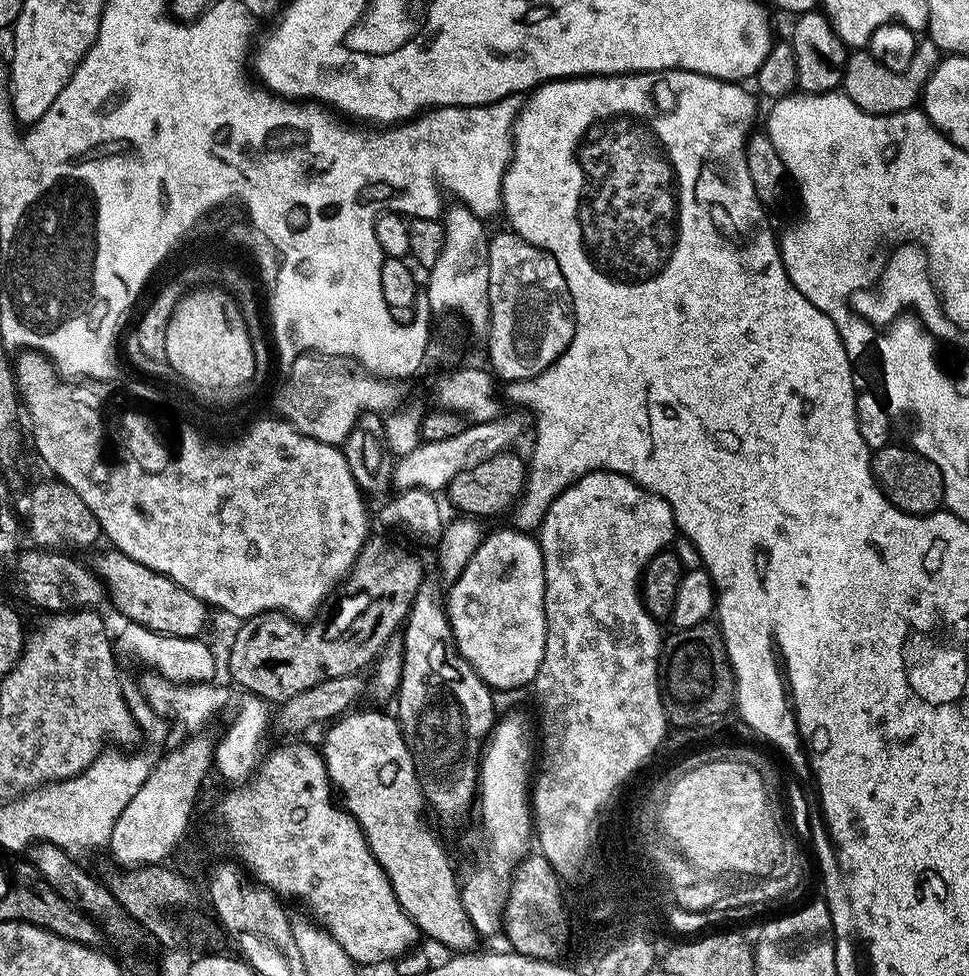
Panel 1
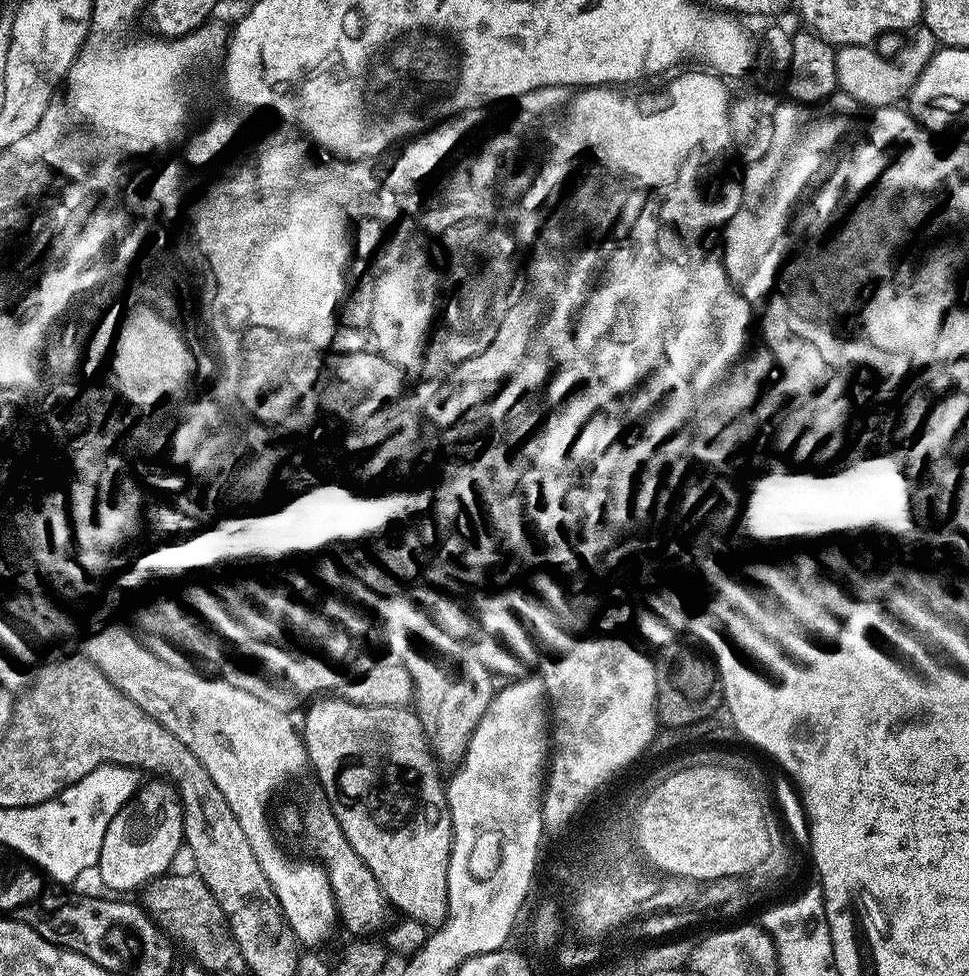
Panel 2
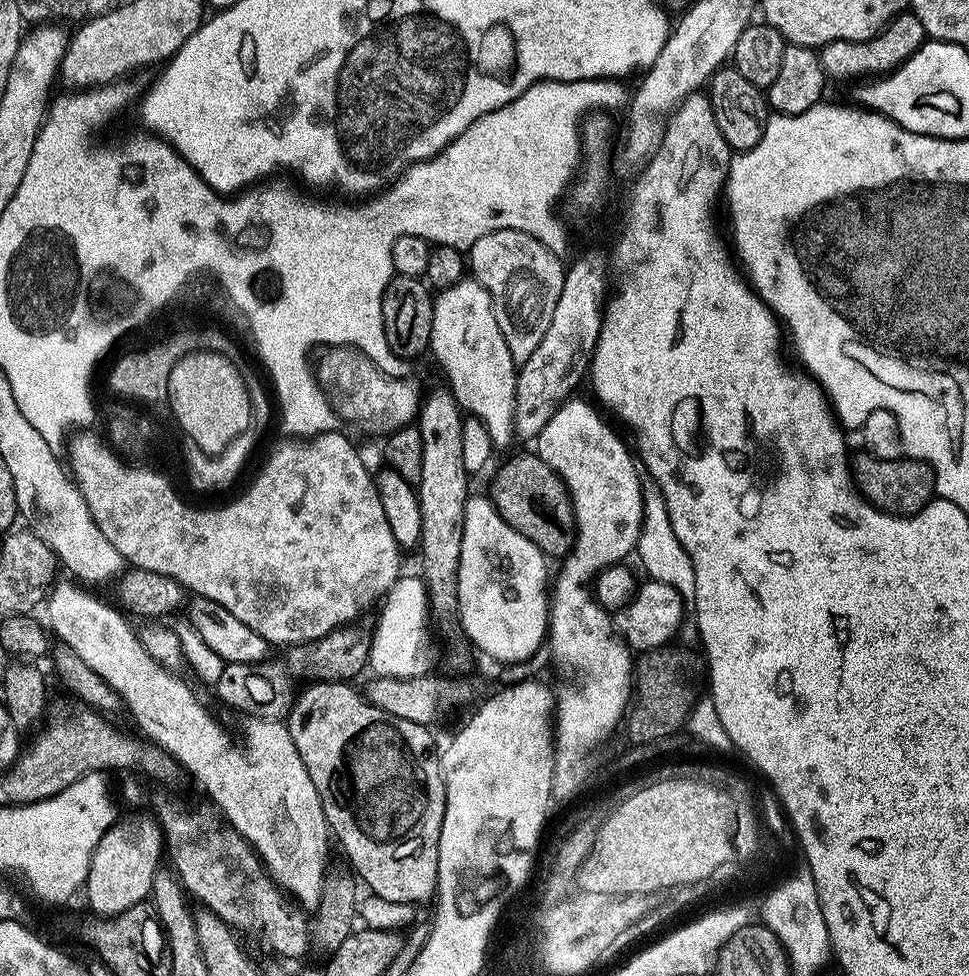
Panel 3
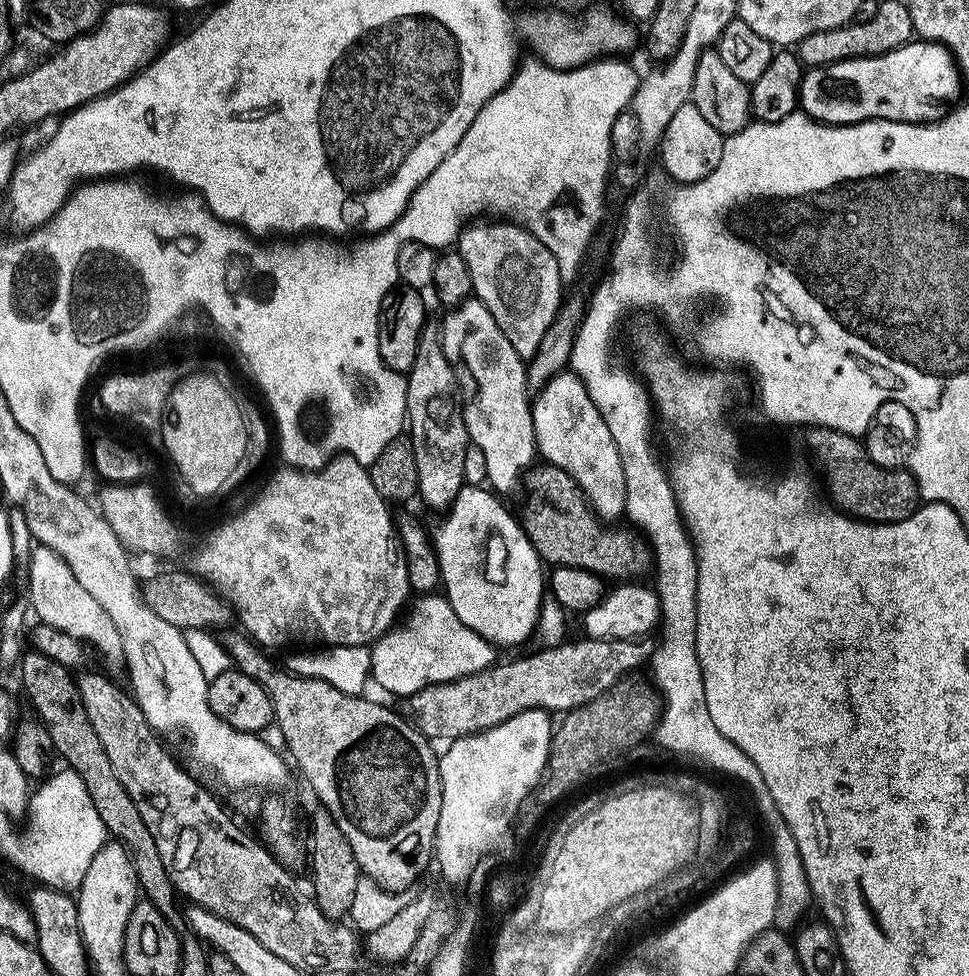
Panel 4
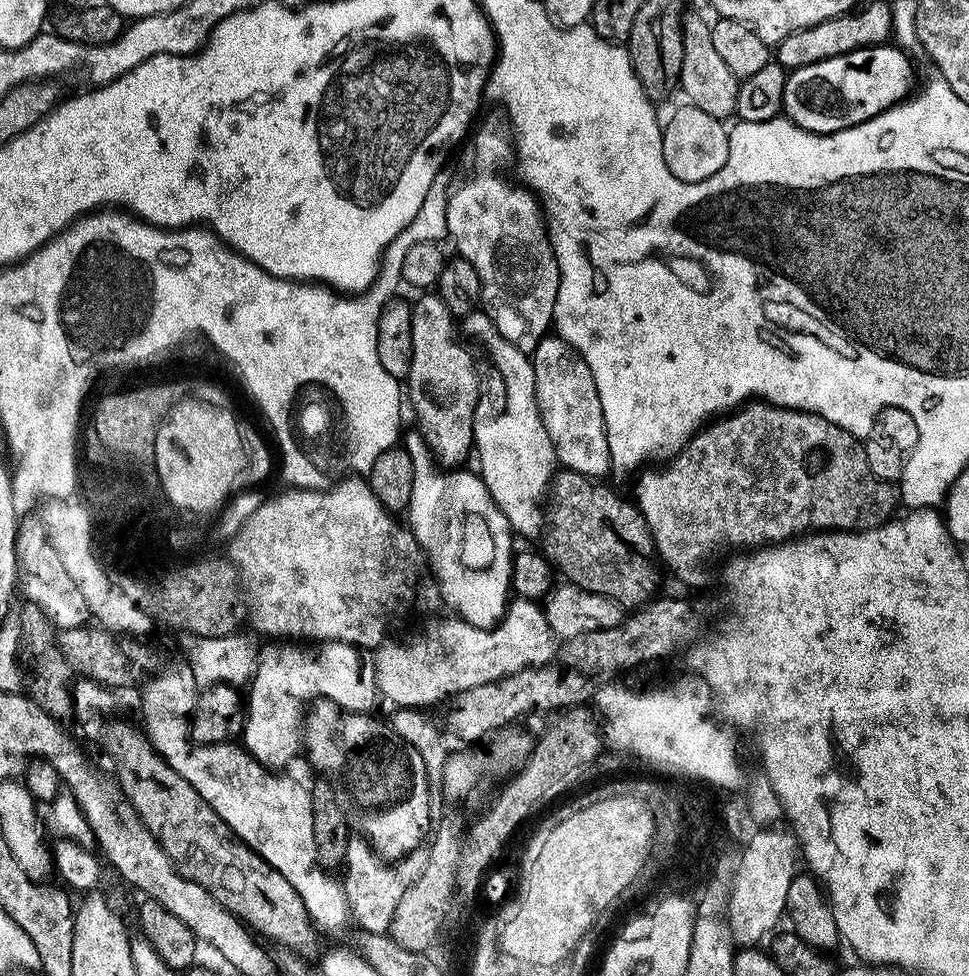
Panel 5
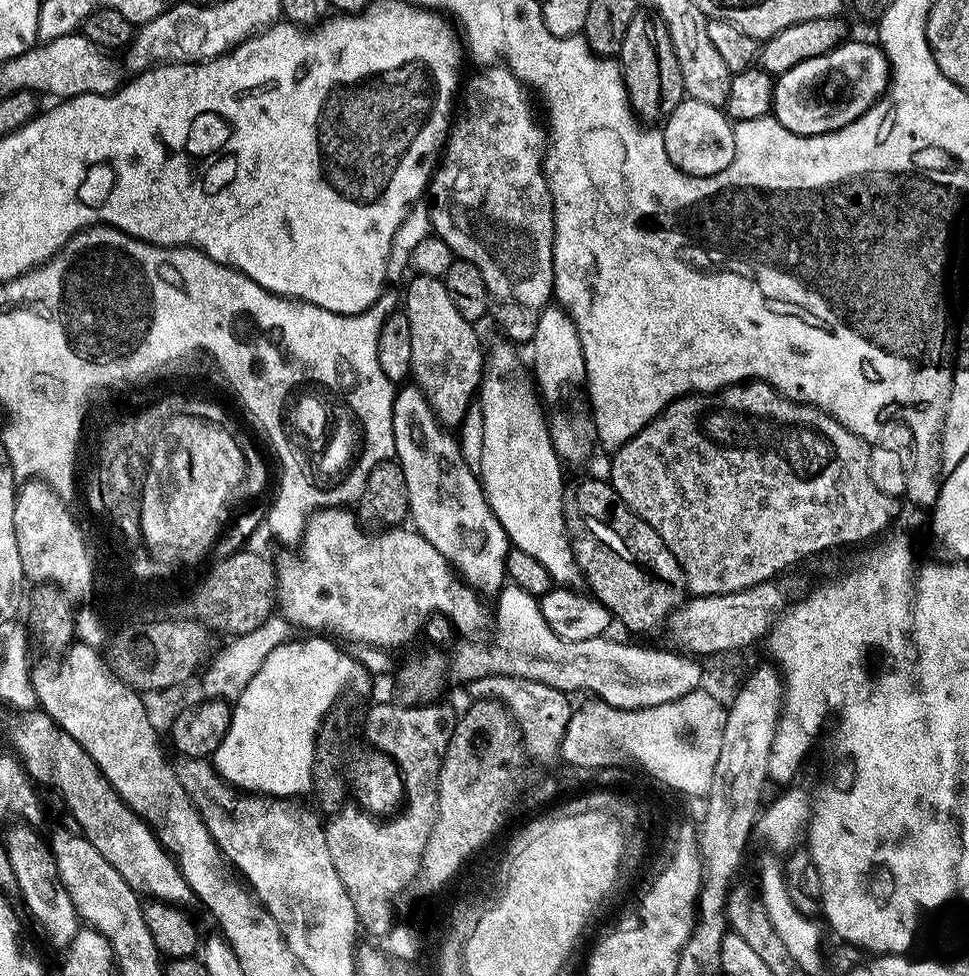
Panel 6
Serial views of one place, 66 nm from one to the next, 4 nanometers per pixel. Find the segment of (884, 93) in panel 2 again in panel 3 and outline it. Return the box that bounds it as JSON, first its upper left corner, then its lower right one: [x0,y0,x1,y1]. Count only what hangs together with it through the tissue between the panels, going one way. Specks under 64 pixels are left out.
[818,14,926,81]

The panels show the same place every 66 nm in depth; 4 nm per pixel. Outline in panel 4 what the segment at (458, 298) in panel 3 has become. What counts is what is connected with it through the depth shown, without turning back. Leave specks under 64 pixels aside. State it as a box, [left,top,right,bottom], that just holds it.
[442,298,538,498]

